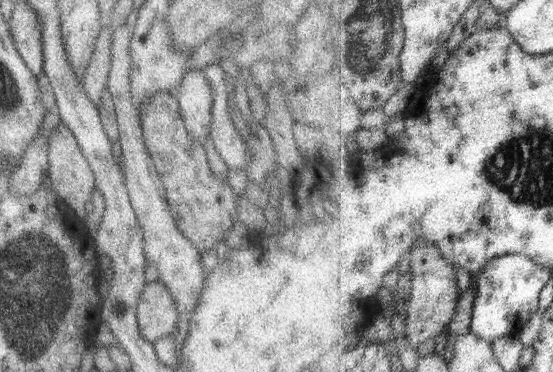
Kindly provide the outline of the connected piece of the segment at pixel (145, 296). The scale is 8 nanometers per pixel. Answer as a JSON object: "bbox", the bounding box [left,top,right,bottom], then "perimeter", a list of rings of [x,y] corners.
{"bbox":[136,281,178,343],"perimeter":[[[159,281],[145,283],[136,303],[137,327],[145,340],[152,343],[159,337],[175,335],[178,313],[163,284]]]}

